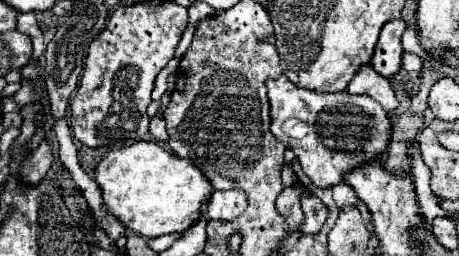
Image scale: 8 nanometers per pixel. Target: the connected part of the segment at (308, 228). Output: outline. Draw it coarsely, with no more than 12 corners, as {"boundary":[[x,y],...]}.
{"boundary":[[311,192],[301,196],[303,234],[321,230],[327,208]]}

